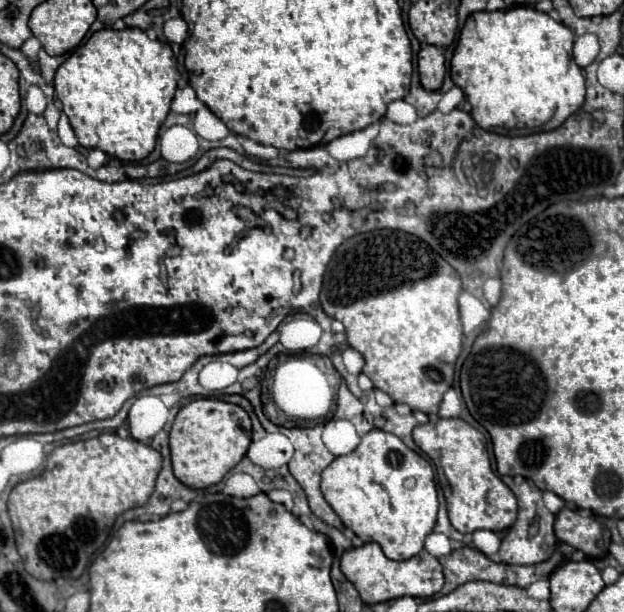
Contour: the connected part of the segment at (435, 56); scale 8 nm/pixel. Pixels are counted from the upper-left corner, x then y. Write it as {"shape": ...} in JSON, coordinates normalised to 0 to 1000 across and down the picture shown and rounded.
{"shape":[[[678,75],[668,92],[668,111],[681,147],[704,147],[713,127],[713,92],[700,75]]]}

